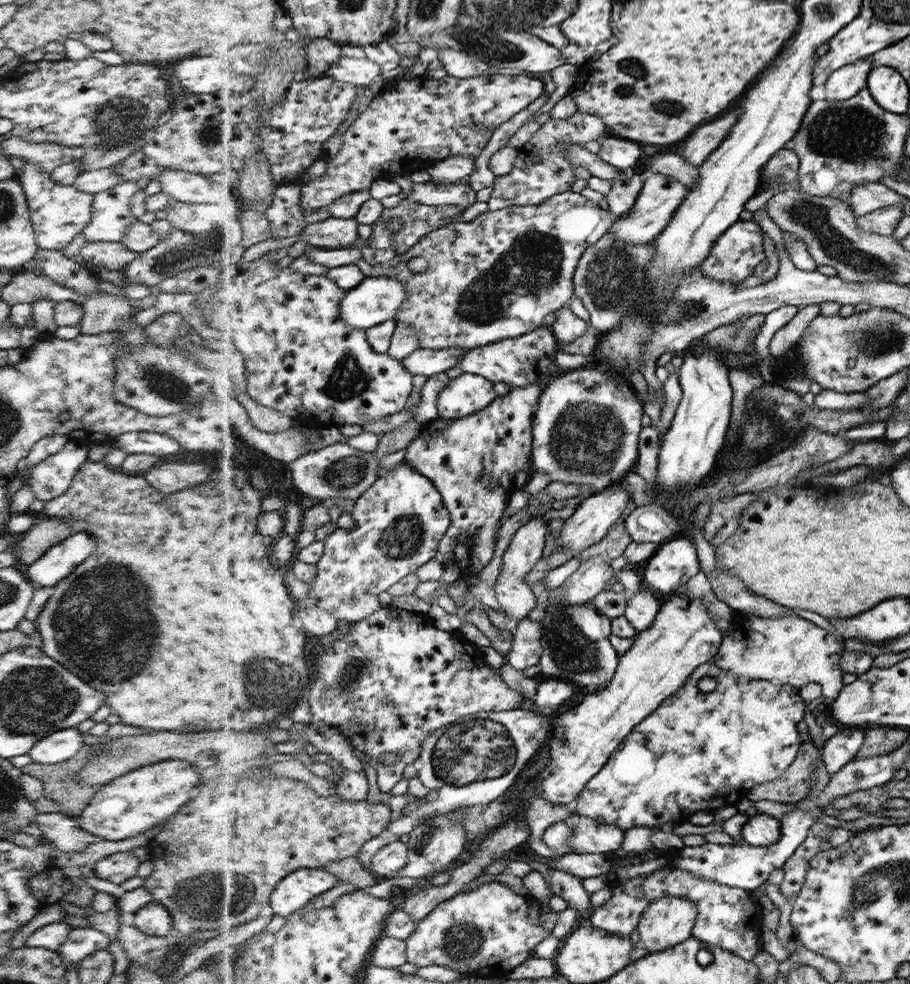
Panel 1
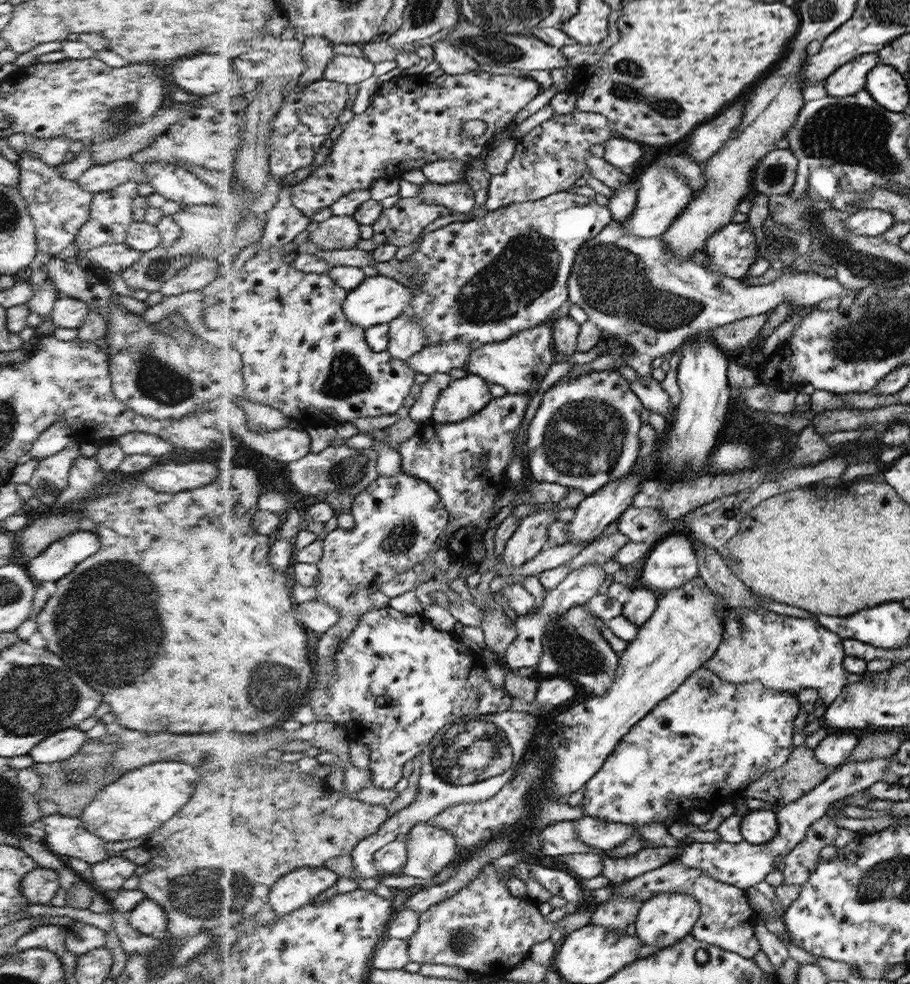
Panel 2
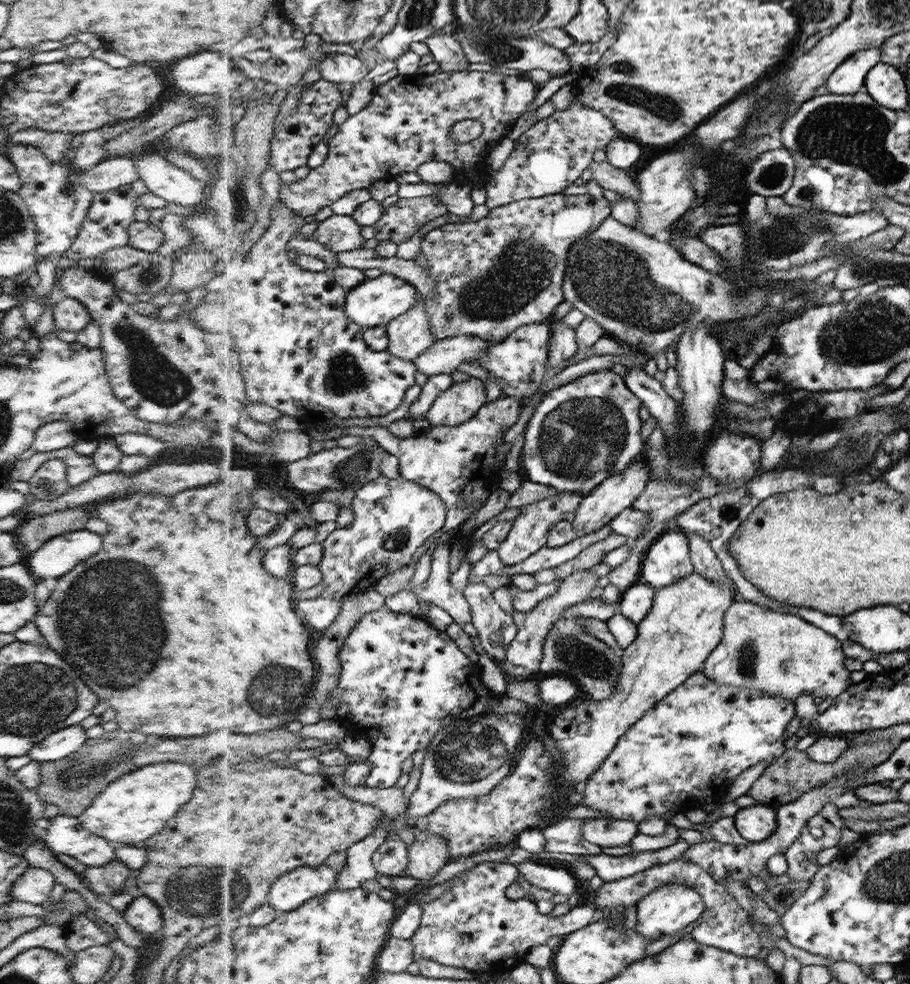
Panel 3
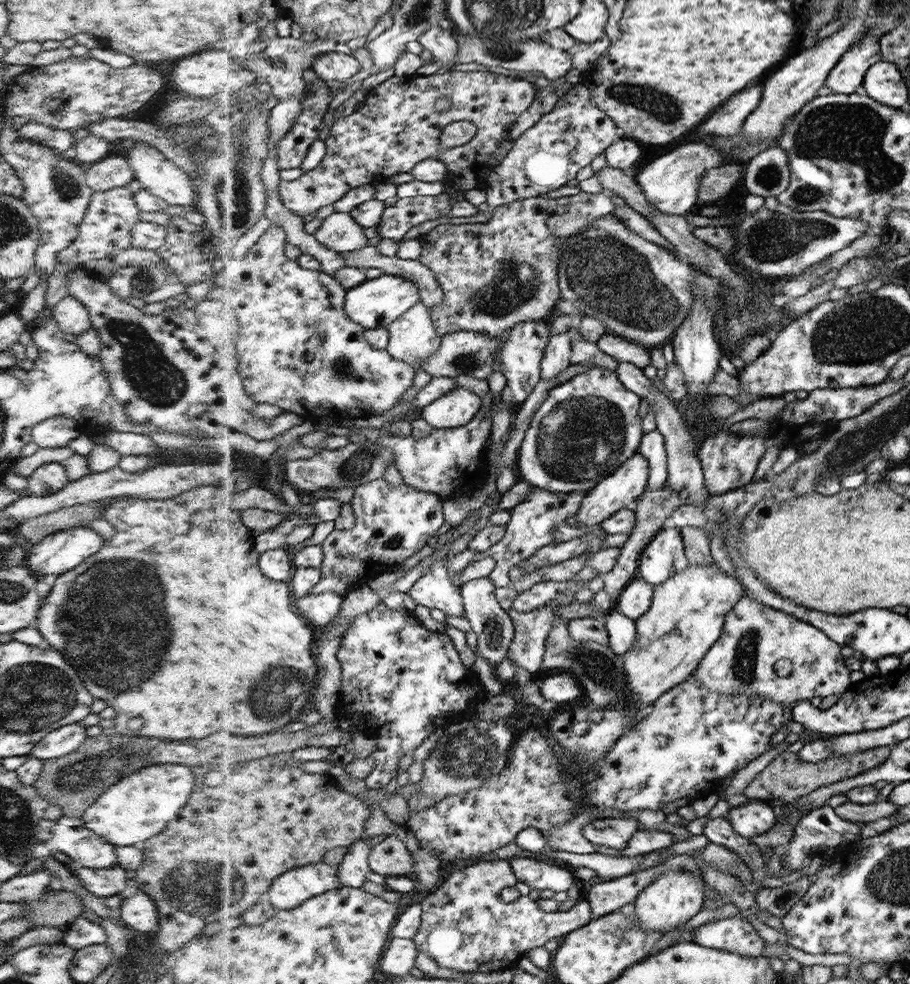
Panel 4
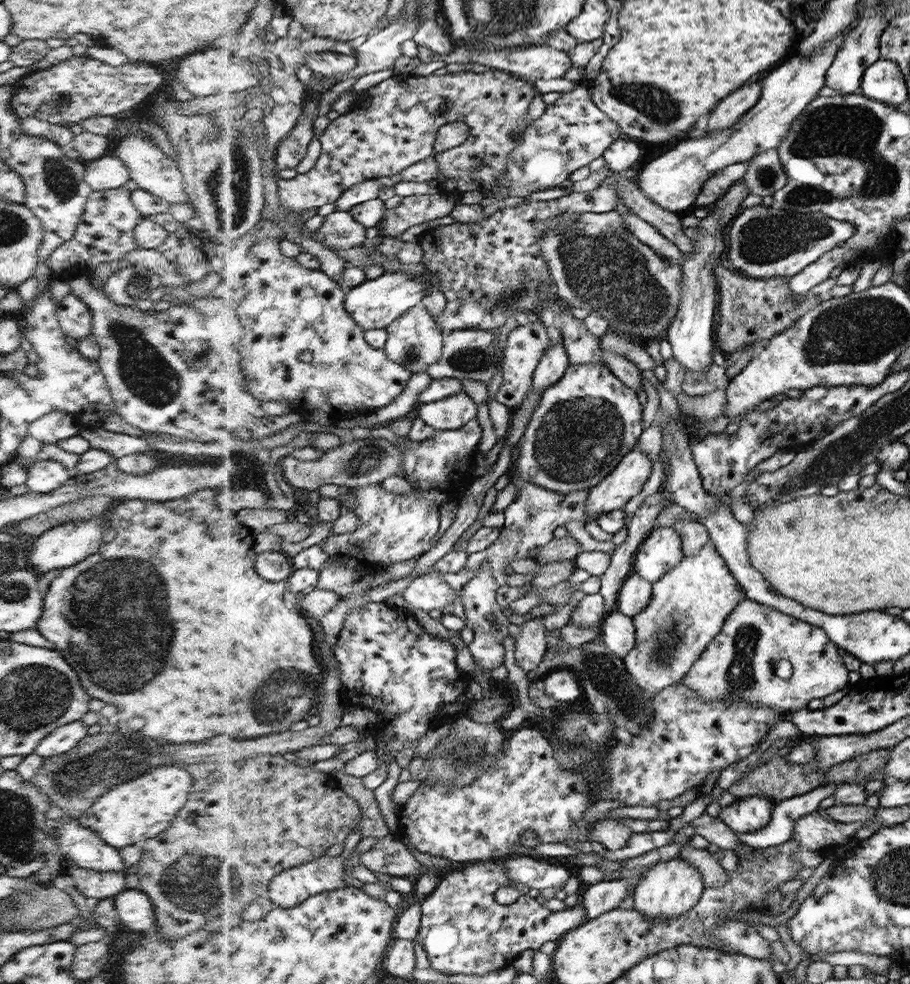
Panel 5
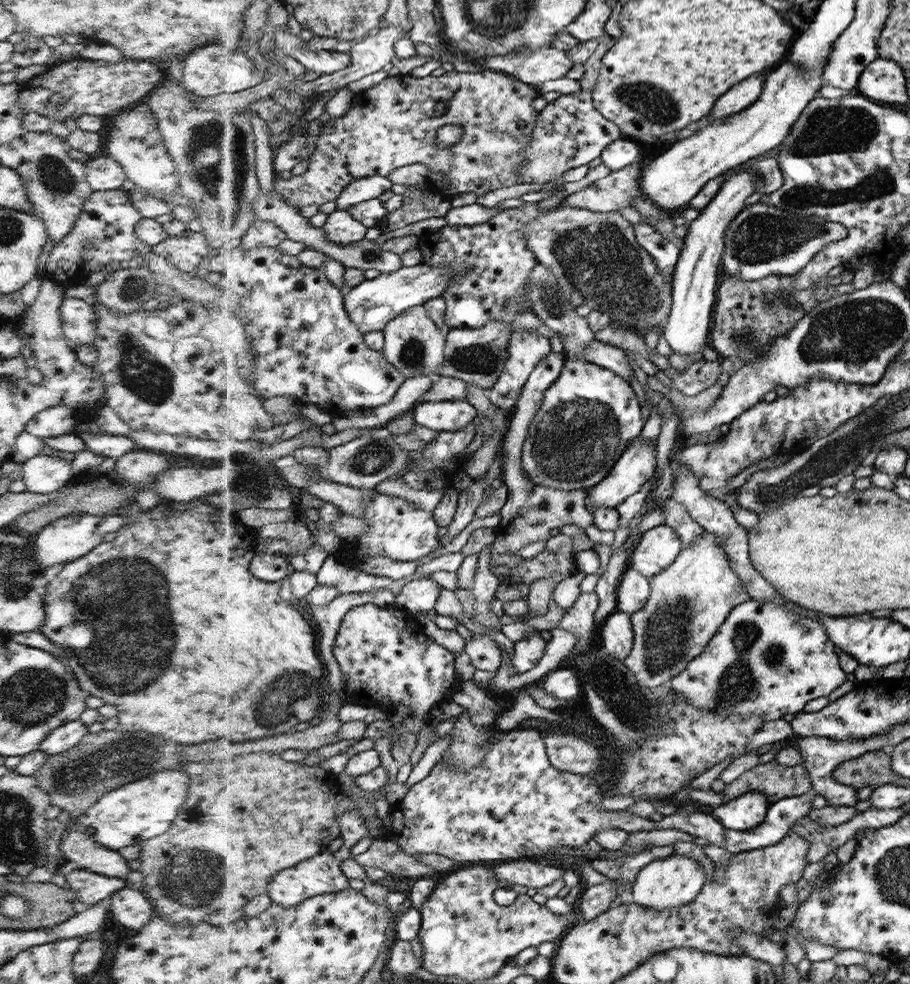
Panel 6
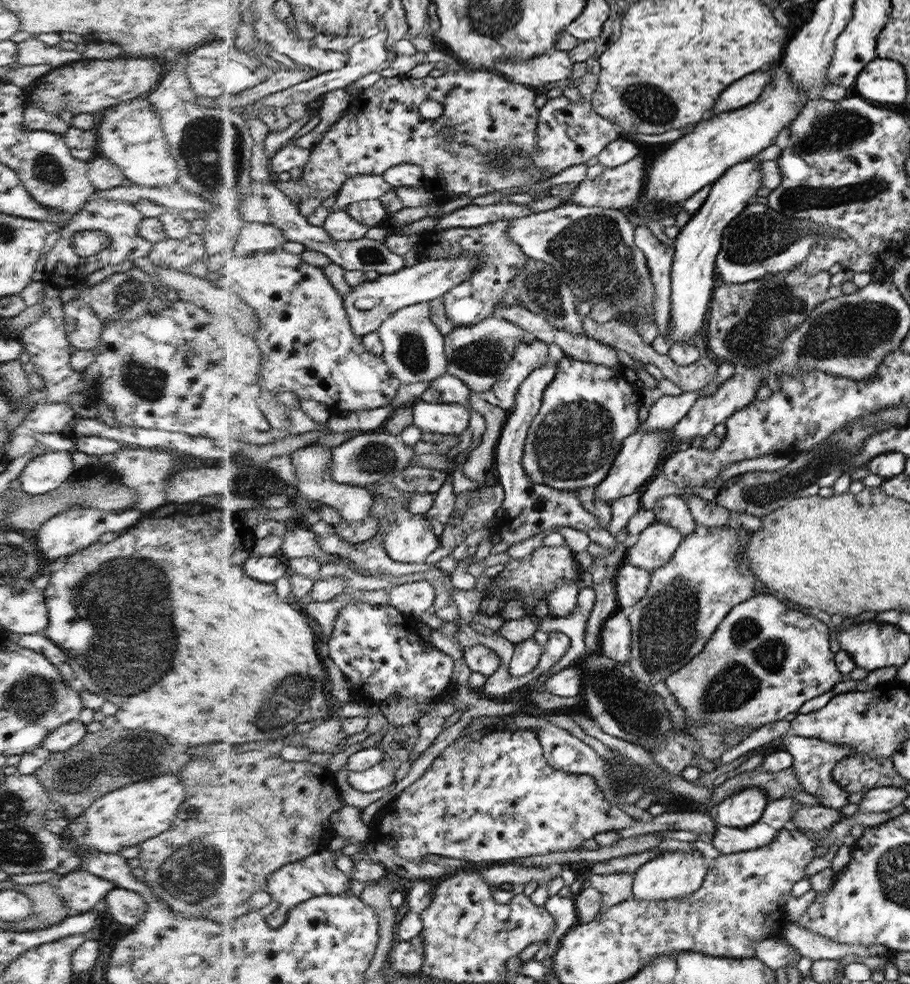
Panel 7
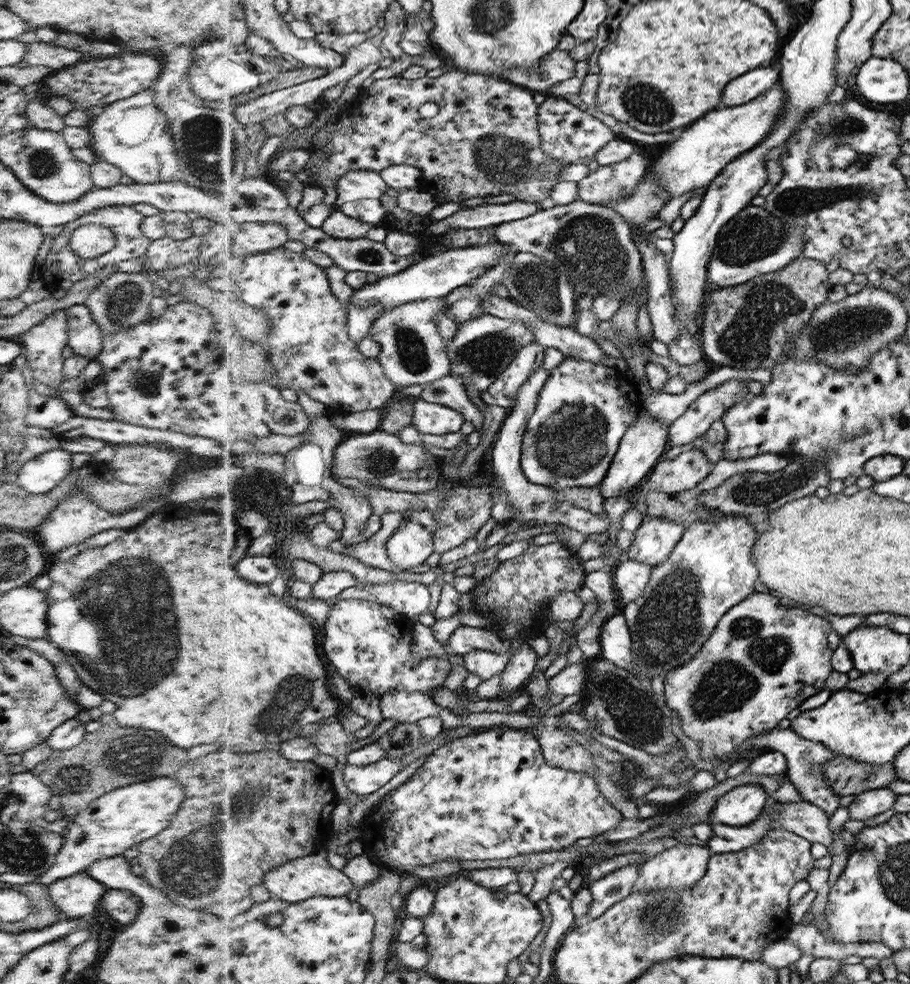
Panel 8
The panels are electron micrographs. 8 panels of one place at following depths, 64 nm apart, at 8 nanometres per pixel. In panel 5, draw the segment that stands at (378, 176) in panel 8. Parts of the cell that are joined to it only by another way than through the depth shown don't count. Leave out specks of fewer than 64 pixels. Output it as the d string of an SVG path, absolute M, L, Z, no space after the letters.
M396 174L396 176L378 177L361 182L342 195L342 198L336 203L336 210L351 212L358 204L377 199L385 186L396 186L400 181L403 181L403 177L401 174Z

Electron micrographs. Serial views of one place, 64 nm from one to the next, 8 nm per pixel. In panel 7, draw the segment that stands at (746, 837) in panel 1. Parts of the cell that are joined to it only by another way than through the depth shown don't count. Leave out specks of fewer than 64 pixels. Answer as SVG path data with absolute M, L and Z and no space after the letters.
M752 787L728 795L706 813L718 825L741 829L761 820L765 812L766 793L761 788Z

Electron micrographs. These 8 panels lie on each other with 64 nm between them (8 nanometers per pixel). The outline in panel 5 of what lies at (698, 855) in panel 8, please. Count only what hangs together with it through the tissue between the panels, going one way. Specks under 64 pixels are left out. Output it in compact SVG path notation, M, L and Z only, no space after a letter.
M672 859L657 862L645 873L634 889L634 909L646 918L663 921L688 913L701 898L704 892L704 881L700 870L685 859Z

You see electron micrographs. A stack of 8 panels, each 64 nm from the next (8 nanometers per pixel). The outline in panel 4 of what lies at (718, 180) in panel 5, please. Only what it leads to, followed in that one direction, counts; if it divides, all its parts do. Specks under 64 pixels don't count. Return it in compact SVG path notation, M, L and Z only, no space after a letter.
M735 161L706 170L699 182L699 206L712 204L722 196L731 194L732 188L745 173L744 168L743 163Z

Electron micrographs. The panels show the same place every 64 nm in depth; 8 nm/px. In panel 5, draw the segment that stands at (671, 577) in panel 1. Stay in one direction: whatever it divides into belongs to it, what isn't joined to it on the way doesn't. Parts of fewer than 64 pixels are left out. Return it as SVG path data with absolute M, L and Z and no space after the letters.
M656 527L640 544L634 558L634 572L655 583L685 557L681 536L674 528Z

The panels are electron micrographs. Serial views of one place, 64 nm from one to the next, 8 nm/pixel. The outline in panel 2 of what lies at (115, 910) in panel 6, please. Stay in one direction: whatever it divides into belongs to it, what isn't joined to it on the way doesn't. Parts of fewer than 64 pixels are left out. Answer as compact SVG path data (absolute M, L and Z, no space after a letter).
M144 897L129 914L129 921L136 930L155 940L165 940L168 936L167 914L156 901Z

